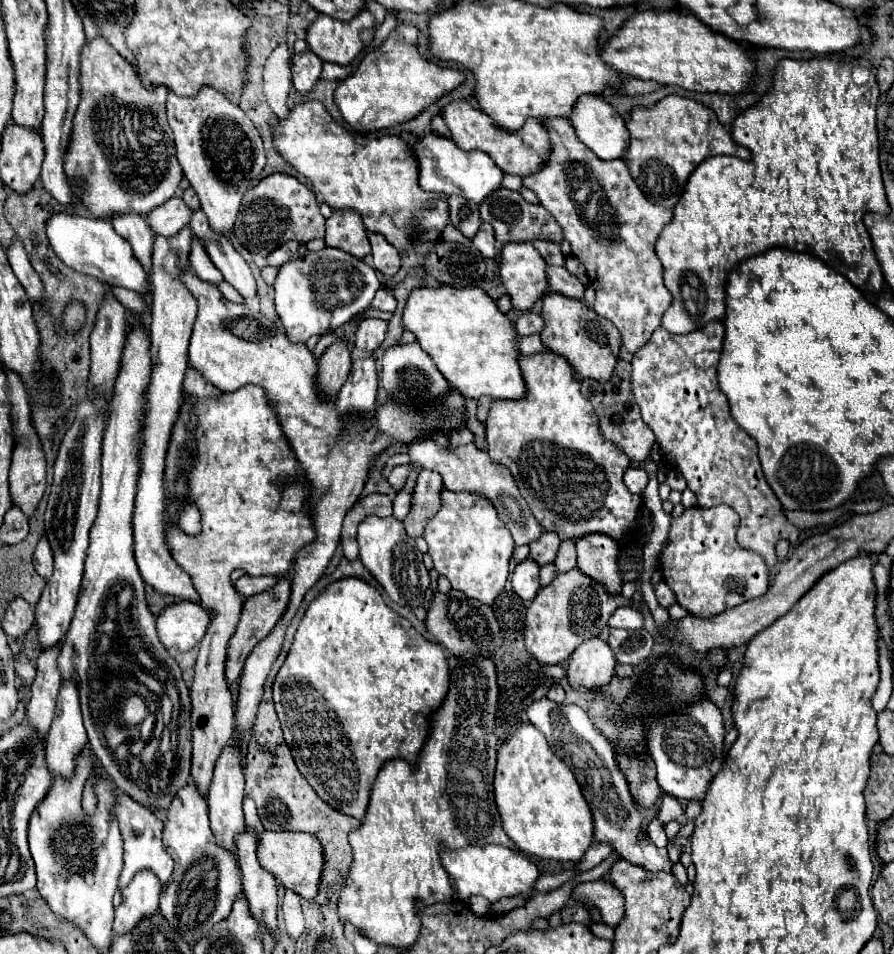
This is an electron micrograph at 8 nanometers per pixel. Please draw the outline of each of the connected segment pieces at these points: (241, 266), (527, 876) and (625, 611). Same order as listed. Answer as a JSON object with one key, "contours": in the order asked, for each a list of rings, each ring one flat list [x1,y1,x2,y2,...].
{"contours":[[[196,210,192,214,192,220,188,222,194,238,198,238,214,266,224,274,226,282,232,284,246,300,258,300,256,296,256,282,252,278,250,266,246,260,234,250,232,242,224,238,222,234,216,234,212,226,208,226,208,218,204,218,202,210]],[[488,844,488,846,466,846,460,850,444,850,442,864,450,878,456,884,456,896,460,900,468,900,470,896,478,894,490,902,496,902,504,896,524,896,530,898,534,892,534,884,540,876,538,866,528,860,524,854,518,854,510,848]],[[622,606,610,616,608,626,612,626,612,628,642,628,644,626,644,614,636,608]]]}

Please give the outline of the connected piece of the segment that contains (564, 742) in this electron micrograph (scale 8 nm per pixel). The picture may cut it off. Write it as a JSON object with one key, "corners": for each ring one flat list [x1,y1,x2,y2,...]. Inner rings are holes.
{"corners":[[548,698,536,700,528,708,528,720,546,736,554,754,564,760,570,770,576,774,576,780,582,786,584,798,588,800,592,814,594,814,594,828,596,828,596,842,610,842,614,850,618,850,624,860,634,866,640,866,648,872,672,872,672,860,666,848,658,848,648,840,642,840,642,816,634,798,630,796,628,782,620,772,612,744,600,736,588,714,576,704,556,704],[602,770,602,778,600,778]]}

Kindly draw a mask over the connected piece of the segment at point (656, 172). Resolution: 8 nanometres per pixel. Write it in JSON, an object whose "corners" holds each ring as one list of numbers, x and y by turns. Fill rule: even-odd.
{"corners":[[666,96,652,108,634,108,626,122,630,146,624,162,652,204,674,208,694,168,708,156,724,154,752,160,752,152,738,146,730,132,718,122,716,114,704,104,680,96]]}

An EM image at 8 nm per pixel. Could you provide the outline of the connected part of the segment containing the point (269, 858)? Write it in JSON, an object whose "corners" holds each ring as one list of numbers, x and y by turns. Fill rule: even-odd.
{"corners":[[262,832,258,844,258,860,262,868,272,872,288,890,294,890,306,900,314,900,318,894,320,874,324,870,324,850,314,834,306,832]]}

